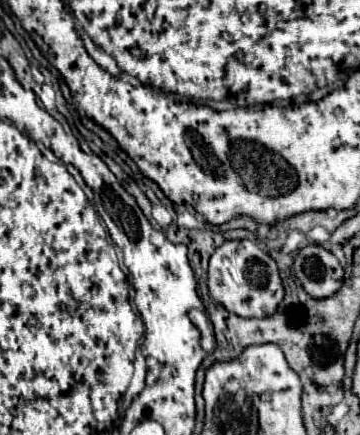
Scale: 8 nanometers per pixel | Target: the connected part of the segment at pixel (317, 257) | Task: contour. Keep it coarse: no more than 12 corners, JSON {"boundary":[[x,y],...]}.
{"boundary":[[320,245],[294,257],[308,295],[324,299],[342,287],[344,269]]}

